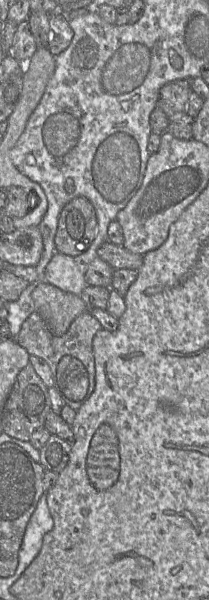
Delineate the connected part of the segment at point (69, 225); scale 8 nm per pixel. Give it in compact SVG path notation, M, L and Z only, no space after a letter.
M78 196L62 209L55 234L56 251L76 257L89 249L97 234L98 221L91 202Z

